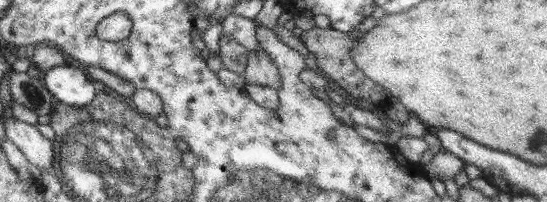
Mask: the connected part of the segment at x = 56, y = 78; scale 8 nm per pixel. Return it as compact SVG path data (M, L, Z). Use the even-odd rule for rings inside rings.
M68 64L46 70L40 80L53 99L66 106L84 107L92 102L96 92L86 76Z

